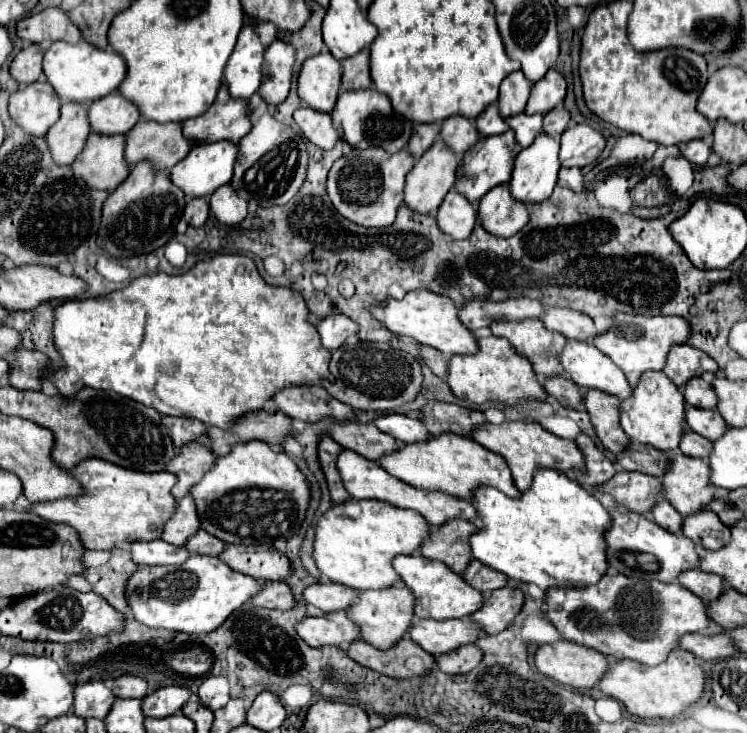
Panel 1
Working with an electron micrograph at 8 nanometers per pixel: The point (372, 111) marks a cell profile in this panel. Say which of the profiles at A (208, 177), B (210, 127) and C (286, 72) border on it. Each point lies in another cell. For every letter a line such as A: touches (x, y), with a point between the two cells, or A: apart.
A: apart
B: apart
C: apart

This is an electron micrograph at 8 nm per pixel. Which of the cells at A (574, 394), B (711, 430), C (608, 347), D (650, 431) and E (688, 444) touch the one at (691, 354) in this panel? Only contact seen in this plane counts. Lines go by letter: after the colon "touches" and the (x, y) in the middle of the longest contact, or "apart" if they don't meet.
A: apart
B: apart
C: touches (668, 352)
D: touches (670, 380)
E: apart

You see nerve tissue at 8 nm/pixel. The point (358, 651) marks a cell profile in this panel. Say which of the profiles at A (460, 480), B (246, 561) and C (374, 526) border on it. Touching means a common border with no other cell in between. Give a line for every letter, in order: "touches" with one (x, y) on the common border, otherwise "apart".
A: apart
B: apart
C: apart

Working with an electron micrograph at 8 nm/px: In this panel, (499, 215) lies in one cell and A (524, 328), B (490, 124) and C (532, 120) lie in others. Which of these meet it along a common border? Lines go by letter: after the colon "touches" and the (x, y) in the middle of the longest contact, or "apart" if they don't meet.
A: apart
B: apart
C: apart

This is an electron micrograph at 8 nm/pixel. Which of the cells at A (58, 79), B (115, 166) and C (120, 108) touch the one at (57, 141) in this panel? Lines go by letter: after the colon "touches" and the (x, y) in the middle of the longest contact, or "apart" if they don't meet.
A: touches (76, 101)
B: touches (82, 148)
C: touches (88, 118)

